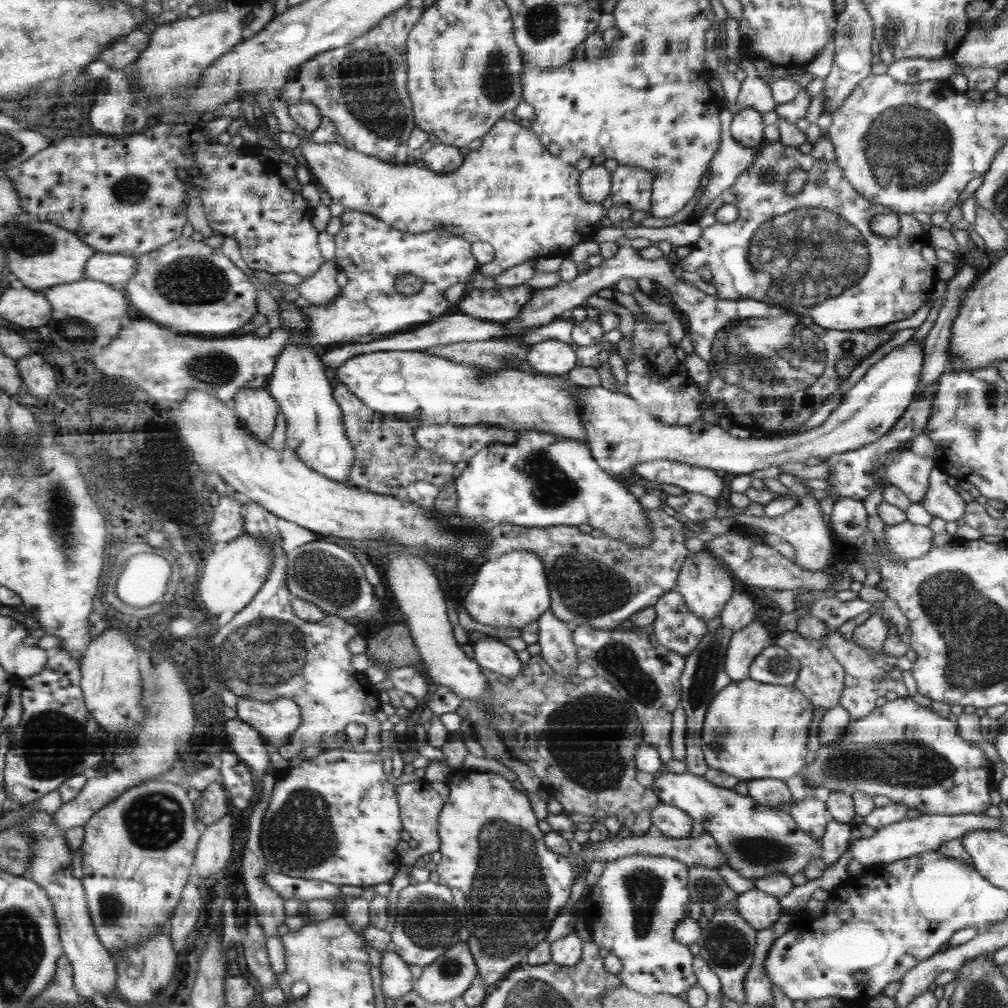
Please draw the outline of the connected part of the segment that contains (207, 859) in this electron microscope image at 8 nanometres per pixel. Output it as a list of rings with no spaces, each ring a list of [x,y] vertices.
[[[227,814],[205,828],[195,856],[198,880],[206,879],[227,866],[232,854],[233,832],[232,817]]]

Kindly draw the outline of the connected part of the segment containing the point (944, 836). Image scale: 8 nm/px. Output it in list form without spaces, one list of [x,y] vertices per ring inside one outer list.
[[[976,814],[959,815],[920,815],[915,818],[904,818],[890,826],[885,826],[880,830],[875,830],[871,837],[854,839],[849,843],[850,853],[853,854],[853,860],[857,860],[862,866],[870,868],[888,864],[900,859],[936,851],[941,848],[945,842],[957,840],[975,830],[1002,830],[1001,822],[998,817],[989,815],[979,816]]]

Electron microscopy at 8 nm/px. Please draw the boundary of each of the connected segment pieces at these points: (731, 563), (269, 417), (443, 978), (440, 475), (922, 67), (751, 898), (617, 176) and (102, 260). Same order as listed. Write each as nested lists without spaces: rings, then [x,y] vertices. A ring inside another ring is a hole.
[[[740,529],[720,534],[714,540],[706,542],[704,546],[705,551],[712,552],[716,558],[720,558],[724,566],[728,565],[728,570],[731,570],[733,576],[750,586],[774,590],[826,590],[830,589],[831,584],[839,577],[837,572],[829,574],[829,572],[810,572],[801,569],[768,545],[758,544],[746,535],[742,536]]]
[[[244,387],[234,401],[234,412],[240,426],[252,434],[262,444],[268,444],[275,429],[279,406],[264,387],[249,389]]]
[[[461,943],[452,946],[451,950],[448,950],[443,957],[440,957],[432,965],[423,968],[420,978],[414,980],[413,990],[418,993],[418,996],[429,1002],[450,1002],[455,998],[462,997],[474,984],[478,974],[479,968],[476,966],[470,947],[466,943]]]
[[[335,380],[334,385],[336,402],[339,402],[340,410],[343,410],[347,436],[356,452],[356,459],[348,477],[353,486],[407,498],[406,487],[410,484],[423,481],[440,489],[446,487],[452,478],[456,478],[456,471],[450,462],[419,447],[407,419],[371,410],[345,384]]]
[[[954,56],[942,59],[904,58],[889,66],[887,74],[904,84],[918,84],[926,80],[950,80],[958,75],[960,67]]]
[[[756,888],[739,894],[736,908],[746,925],[756,931],[770,928],[783,915],[782,901]]]
[[[618,165],[611,173],[612,205],[644,210],[651,216],[651,186],[653,175],[639,166]]]
[[[96,252],[86,266],[86,278],[100,280],[110,285],[125,284],[138,269],[136,256],[122,253]]]

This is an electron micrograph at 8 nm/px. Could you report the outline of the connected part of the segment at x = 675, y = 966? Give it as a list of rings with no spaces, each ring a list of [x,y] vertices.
[[[634,853],[627,854],[619,859],[608,861],[602,868],[602,874],[600,880],[596,882],[596,886],[588,890],[588,903],[589,907],[593,911],[593,917],[589,920],[588,924],[591,929],[591,938],[593,942],[598,944],[600,949],[607,950],[610,954],[615,955],[622,961],[622,970],[618,972],[618,978],[627,986],[630,990],[635,990],[642,994],[649,993],[670,993],[671,995],[677,996],[682,992],[688,992],[688,990],[696,986],[696,974],[692,972],[692,960],[694,956],[690,954],[690,948],[684,944],[680,944],[676,941],[674,936],[674,930],[676,926],[688,918],[688,910],[690,910],[690,894],[688,891],[688,876],[687,866],[678,859],[670,858],[668,855],[651,855]]]

